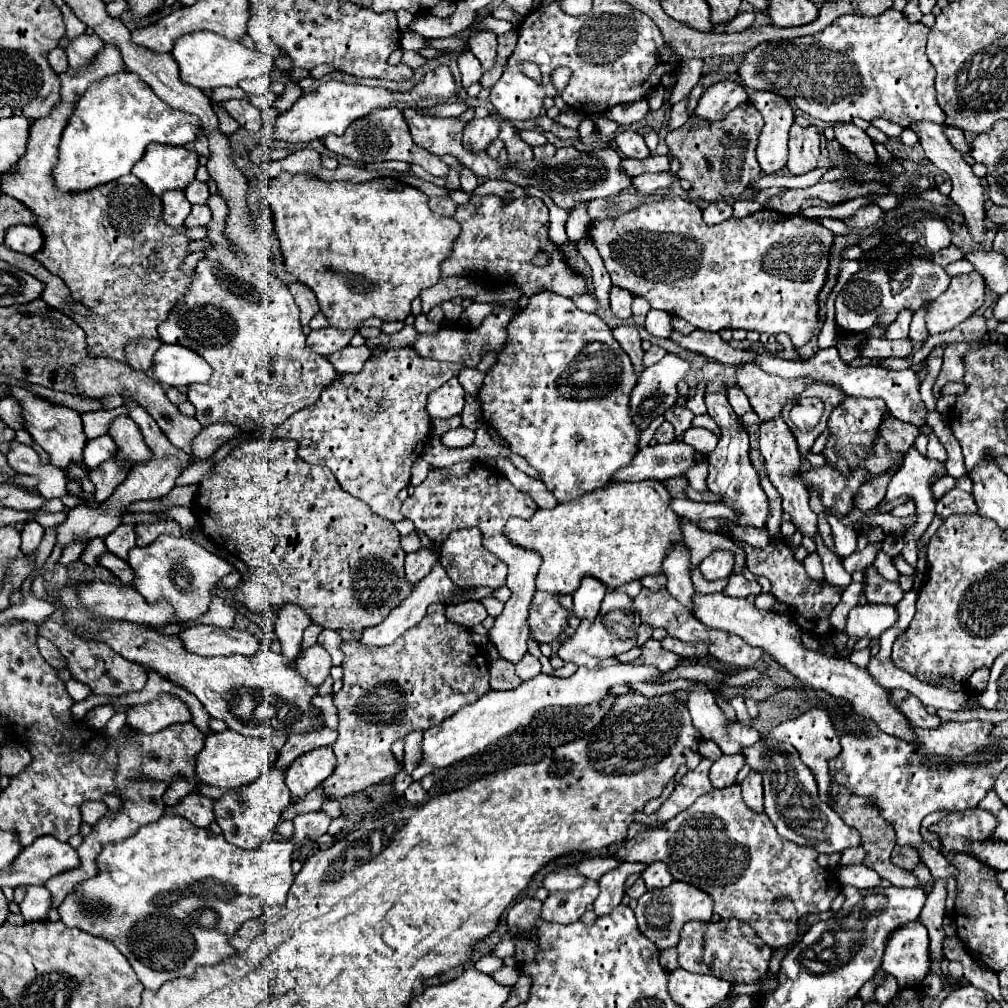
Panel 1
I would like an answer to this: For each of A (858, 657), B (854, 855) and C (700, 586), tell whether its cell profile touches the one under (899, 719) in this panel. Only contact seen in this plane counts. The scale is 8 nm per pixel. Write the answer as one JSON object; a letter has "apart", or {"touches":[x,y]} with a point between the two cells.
{"A":{"touches":[856,665]},"B":"apart","C":{"touches":[708,593]}}

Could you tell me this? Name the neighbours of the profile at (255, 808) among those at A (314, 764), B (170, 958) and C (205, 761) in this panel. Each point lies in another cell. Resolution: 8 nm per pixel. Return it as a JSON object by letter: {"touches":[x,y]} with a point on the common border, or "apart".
{"A":{"touches":[287,786]},"B":{"touches":[242,847]},"C":{"touches":[254,779]}}

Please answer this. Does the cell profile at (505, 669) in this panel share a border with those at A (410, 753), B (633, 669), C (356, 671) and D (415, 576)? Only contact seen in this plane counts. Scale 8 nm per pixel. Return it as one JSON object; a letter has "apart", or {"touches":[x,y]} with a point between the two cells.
{"A":"apart","B":{"touches":[508,689]},"C":{"touches":[489,676]},"D":"apart"}

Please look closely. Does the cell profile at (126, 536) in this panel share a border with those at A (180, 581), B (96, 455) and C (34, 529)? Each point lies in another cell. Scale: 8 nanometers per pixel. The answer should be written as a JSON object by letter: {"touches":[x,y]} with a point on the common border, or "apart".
{"A":{"touches":[128,552]},"B":"apart","C":"apart"}

